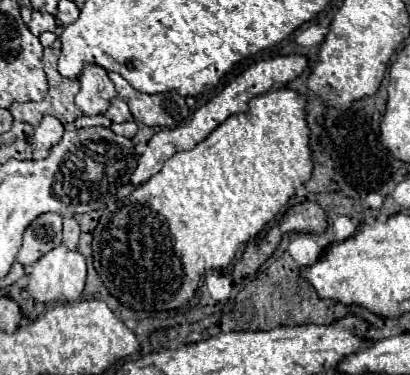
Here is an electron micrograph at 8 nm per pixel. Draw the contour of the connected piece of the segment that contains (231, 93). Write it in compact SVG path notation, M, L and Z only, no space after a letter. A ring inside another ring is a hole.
M278 56L272 60L262 60L252 64L246 72L242 72L234 82L230 82L218 96L214 96L208 104L204 104L202 108L196 110L196 114L182 126L176 128L168 128L168 130L160 130L156 132L150 140L148 140L148 148L138 156L138 166L134 168L132 176L130 176L130 186L136 188L140 184L144 184L150 176L154 176L162 164L176 152L180 150L190 150L194 148L198 142L202 142L218 124L222 124L228 116L232 114L244 114L248 110L248 100L268 92L270 88L278 86L278 84L286 84L290 80L294 80L296 76L302 74L302 70L306 68L306 58L304 56Z

